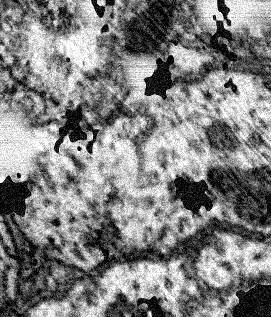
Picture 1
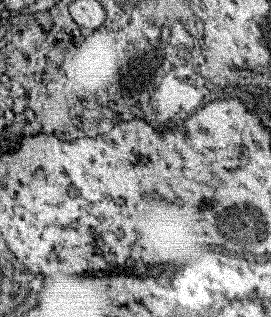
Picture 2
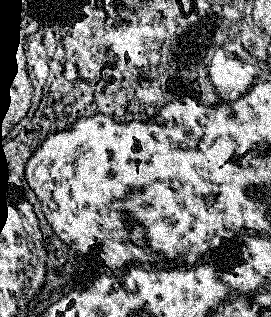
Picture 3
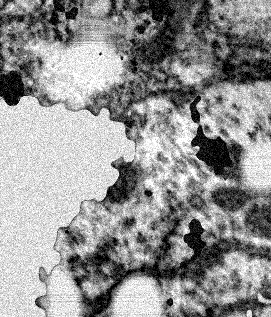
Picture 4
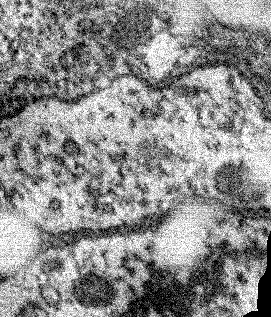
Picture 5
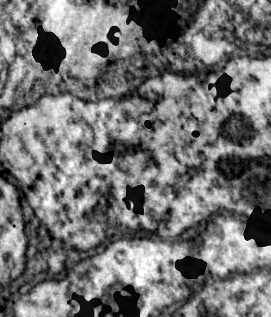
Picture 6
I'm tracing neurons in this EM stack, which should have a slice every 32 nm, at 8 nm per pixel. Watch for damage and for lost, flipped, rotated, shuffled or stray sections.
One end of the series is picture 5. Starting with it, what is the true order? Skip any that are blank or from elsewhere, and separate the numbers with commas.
5, 2, 3, 1, 6, 4

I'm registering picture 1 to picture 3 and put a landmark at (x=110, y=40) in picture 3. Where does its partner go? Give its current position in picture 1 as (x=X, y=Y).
(x=63, y=48)

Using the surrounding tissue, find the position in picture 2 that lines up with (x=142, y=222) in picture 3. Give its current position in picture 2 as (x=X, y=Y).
(x=98, y=234)

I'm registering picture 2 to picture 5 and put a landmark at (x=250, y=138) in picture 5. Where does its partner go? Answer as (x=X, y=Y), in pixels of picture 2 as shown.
(x=255, y=178)

